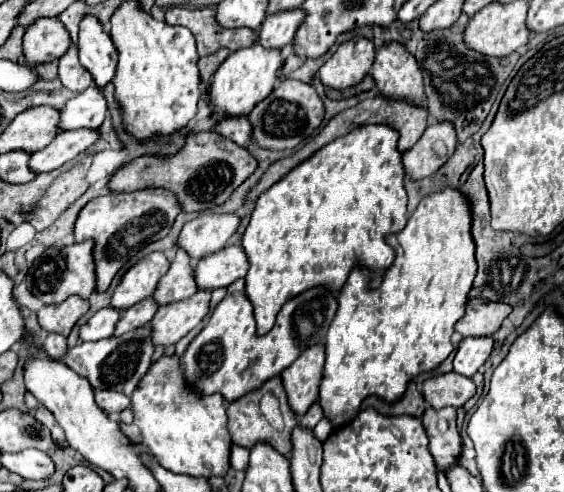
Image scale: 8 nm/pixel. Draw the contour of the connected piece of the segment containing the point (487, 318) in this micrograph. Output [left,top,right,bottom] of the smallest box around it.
[456,298,512,336]

